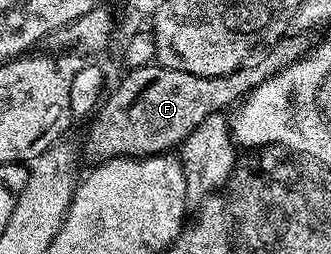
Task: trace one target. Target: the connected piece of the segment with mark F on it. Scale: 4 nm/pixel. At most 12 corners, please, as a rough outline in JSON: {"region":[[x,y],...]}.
{"region":[[284,35],[221,77],[130,68],[83,147],[105,159],[178,148],[210,115],[312,50]]}

